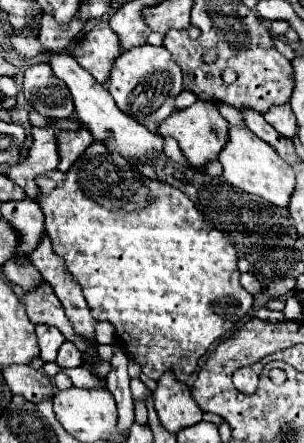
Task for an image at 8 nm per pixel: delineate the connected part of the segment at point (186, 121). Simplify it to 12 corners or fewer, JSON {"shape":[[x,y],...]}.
{"shape":[[215,103],[173,111],[159,135],[191,165],[215,161],[229,123]]}

